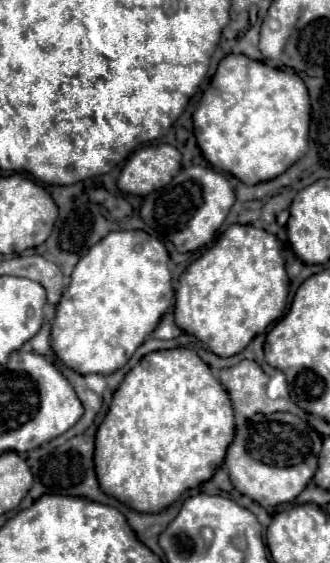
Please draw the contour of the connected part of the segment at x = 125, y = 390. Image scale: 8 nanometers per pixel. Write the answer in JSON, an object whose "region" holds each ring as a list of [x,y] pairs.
{"region":[[[173,348],[173,350],[157,350],[157,352],[151,352],[145,358],[141,358],[127,372],[127,376],[123,378],[121,386],[113,394],[113,402],[109,406],[107,416],[103,418],[103,422],[97,428],[97,434],[95,434],[95,470],[97,470],[99,486],[101,486],[101,490],[107,496],[115,496],[119,502],[127,504],[129,508],[133,508],[137,512],[147,512],[147,514],[161,512],[167,506],[171,506],[175,500],[179,500],[179,496],[183,492],[201,486],[203,482],[207,482],[215,474],[215,470],[221,466],[221,462],[225,458],[227,446],[233,442],[233,436],[235,436],[235,418],[233,418],[233,408],[231,408],[229,394],[225,392],[225,388],[221,386],[221,382],[211,374],[209,366],[197,356],[197,352],[193,352],[189,348]]]}

